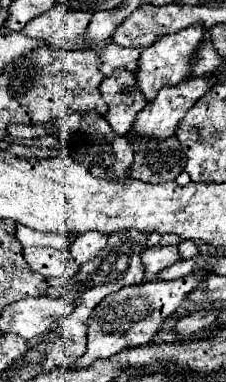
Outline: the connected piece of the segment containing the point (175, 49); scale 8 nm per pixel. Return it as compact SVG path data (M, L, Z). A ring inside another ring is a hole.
M199 23L189 25L177 33L171 33L159 41L155 41L151 47L141 51L139 57L139 67L137 67L137 87L143 93L143 97L147 101L153 101L159 93L161 87L165 85L177 85L179 81L183 81L189 73L189 61L195 55L195 49L199 47L199 43L203 41L203 27L199 27Z

